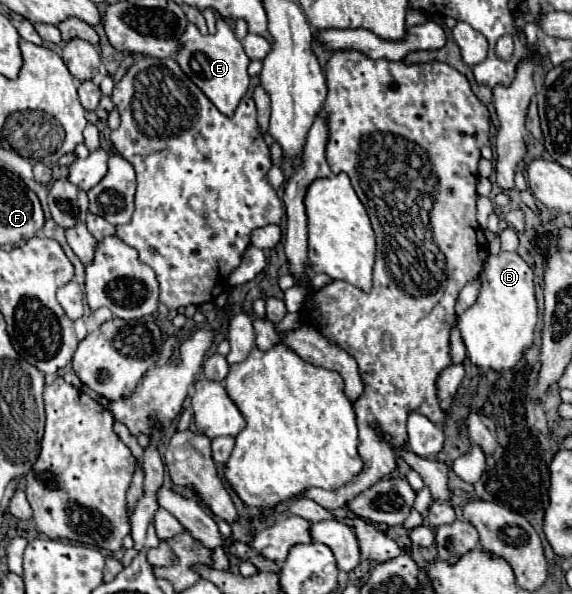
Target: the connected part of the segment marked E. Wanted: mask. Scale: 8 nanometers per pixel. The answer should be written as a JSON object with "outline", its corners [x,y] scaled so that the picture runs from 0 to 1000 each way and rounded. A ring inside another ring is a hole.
{"outline":[[[381,30],[378,57],[353,57],[343,40],[329,40],[322,54],[322,81],[308,91],[308,104],[392,195],[406,195],[413,189],[413,178],[420,175],[423,162],[437,145],[437,98],[430,94],[420,67],[413,64],[402,37]]]}

